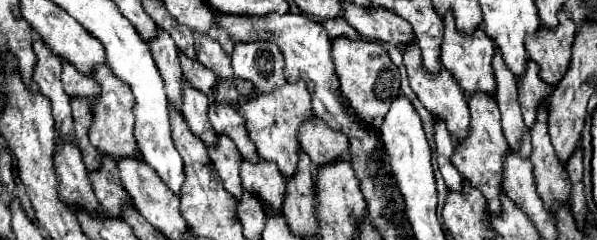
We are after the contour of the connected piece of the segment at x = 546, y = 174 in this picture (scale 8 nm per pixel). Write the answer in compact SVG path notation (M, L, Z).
M542 103L536 115L536 123L530 129L532 135L532 155L530 161L534 165L534 179L538 185L538 195L544 201L544 207L550 211L554 201L568 203L570 195L570 179L562 163L558 163L558 155L554 155L554 147L548 135L548 113Z

